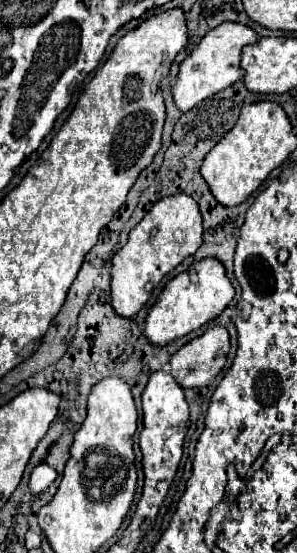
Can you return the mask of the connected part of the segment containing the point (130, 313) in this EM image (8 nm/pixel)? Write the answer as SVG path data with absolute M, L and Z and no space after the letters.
M190 195L158 199L146 217L130 231L128 243L112 257L110 305L120 317L134 317L166 273L176 269L202 245L202 215Z

